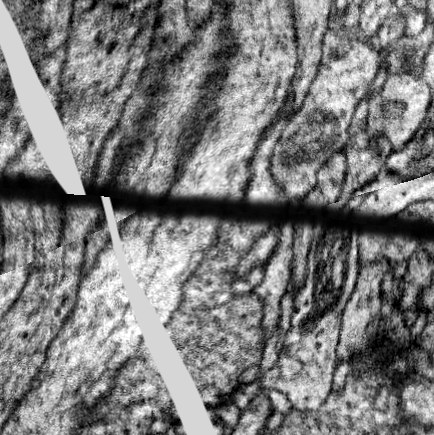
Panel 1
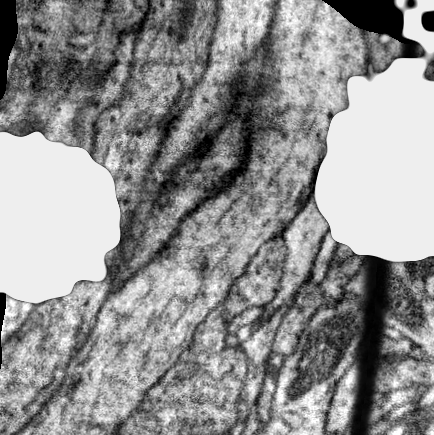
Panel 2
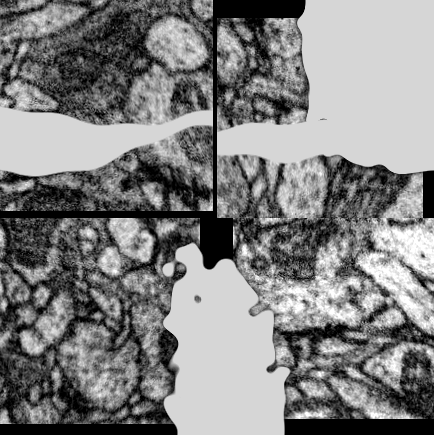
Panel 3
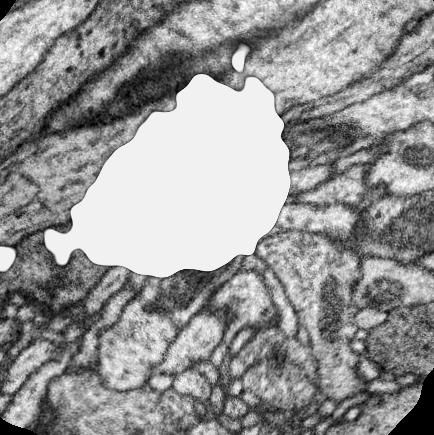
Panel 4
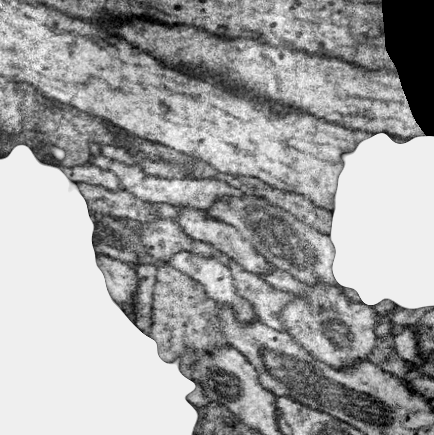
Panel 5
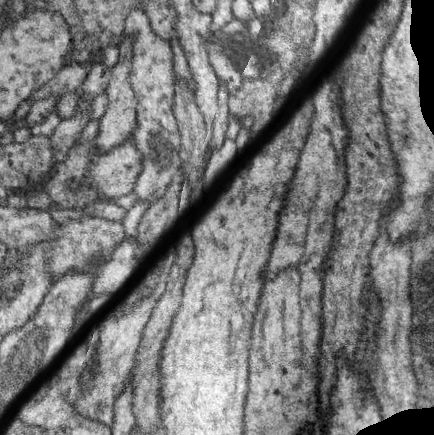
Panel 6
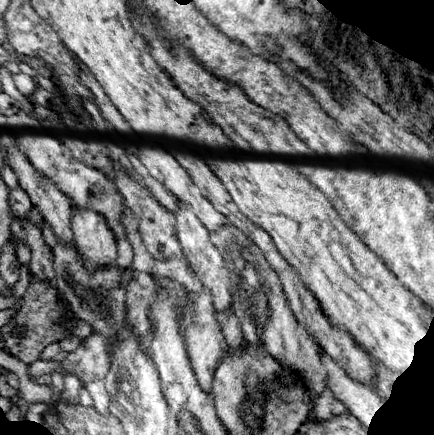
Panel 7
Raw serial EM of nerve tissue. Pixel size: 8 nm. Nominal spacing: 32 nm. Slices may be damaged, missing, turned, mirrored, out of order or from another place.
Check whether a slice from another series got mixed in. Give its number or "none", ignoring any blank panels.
3

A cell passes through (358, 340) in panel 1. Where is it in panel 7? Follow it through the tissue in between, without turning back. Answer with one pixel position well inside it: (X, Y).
(55, 211)

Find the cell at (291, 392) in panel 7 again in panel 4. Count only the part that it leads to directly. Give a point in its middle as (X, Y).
(422, 156)

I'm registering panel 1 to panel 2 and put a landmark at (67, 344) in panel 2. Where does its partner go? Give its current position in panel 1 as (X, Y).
(48, 327)

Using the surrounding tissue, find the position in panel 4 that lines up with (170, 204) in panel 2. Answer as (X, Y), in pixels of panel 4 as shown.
(147, 82)

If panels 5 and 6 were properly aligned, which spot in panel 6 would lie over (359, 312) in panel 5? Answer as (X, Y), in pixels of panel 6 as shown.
(58, 407)

